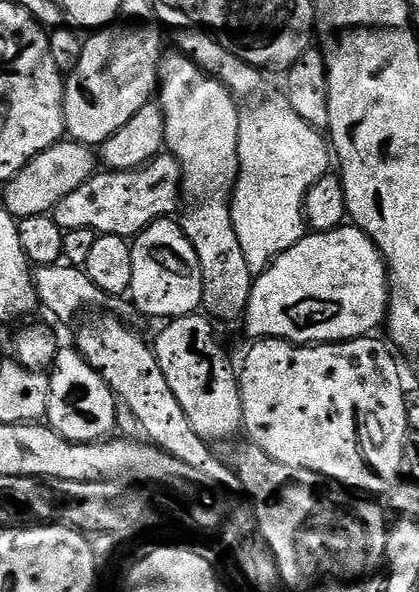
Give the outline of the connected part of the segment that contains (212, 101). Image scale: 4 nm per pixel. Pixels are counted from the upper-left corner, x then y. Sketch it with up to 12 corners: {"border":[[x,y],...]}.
{"border":[[163,54],[165,150],[211,320],[243,318],[255,272],[230,220],[239,104]]}

